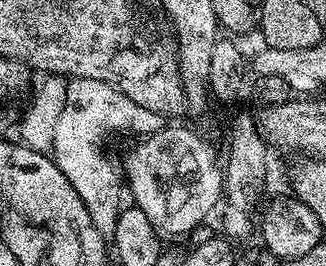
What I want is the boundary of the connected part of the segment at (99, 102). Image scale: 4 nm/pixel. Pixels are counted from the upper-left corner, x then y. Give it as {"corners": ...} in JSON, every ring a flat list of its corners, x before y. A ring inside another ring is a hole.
{"corners":[[74,78,68,80,67,105,63,105,59,125,55,125,51,158,63,173,63,177,67,177,71,185,75,185,75,193,83,197,83,205,87,205,87,213,91,213,91,221,95,221,95,229,99,229,101,235,112,237,123,210,123,183,118,172,116,175,109,171,109,159,101,148,105,138,116,131,134,131,137,137,144,137,161,130,162,126,162,116,157,112,145,109,143,105,135,105,131,97,119,93,119,89,103,81]]}

